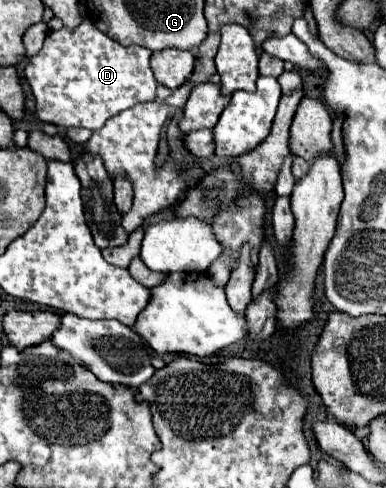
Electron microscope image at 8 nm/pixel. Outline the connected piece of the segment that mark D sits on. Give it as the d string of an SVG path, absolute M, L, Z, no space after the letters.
M83 21L73 31L69 31L67 27L59 31L49 31L39 55L31 57L29 65L25 67L25 77L35 95L37 117L45 123L53 123L63 129L67 127L87 127L91 131L101 129L107 123L107 119L121 113L123 109L129 109L135 103L145 103L155 99L157 81L149 67L149 59L151 59L149 49L135 45L123 47L117 41L109 39L105 33L101 33L91 21Z

